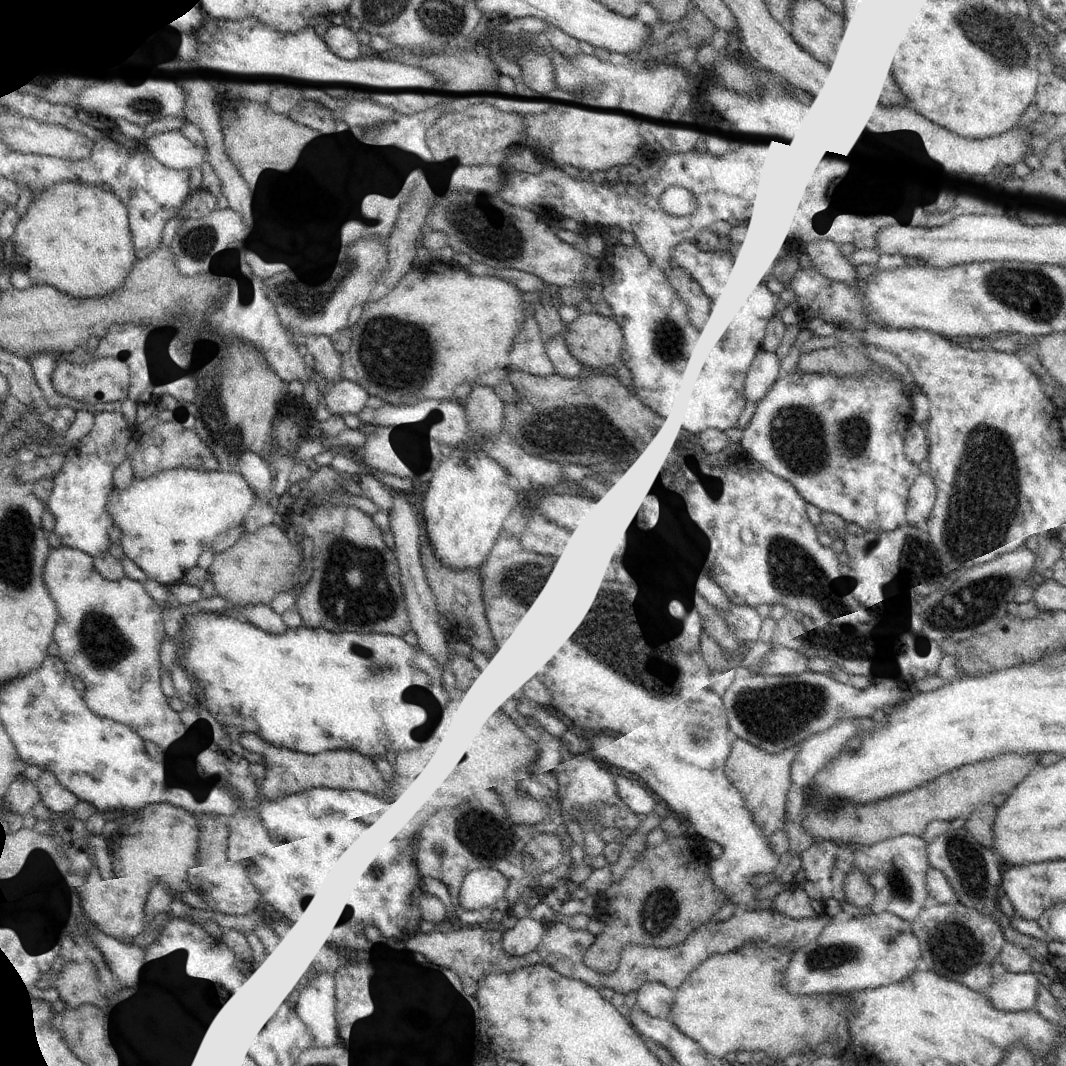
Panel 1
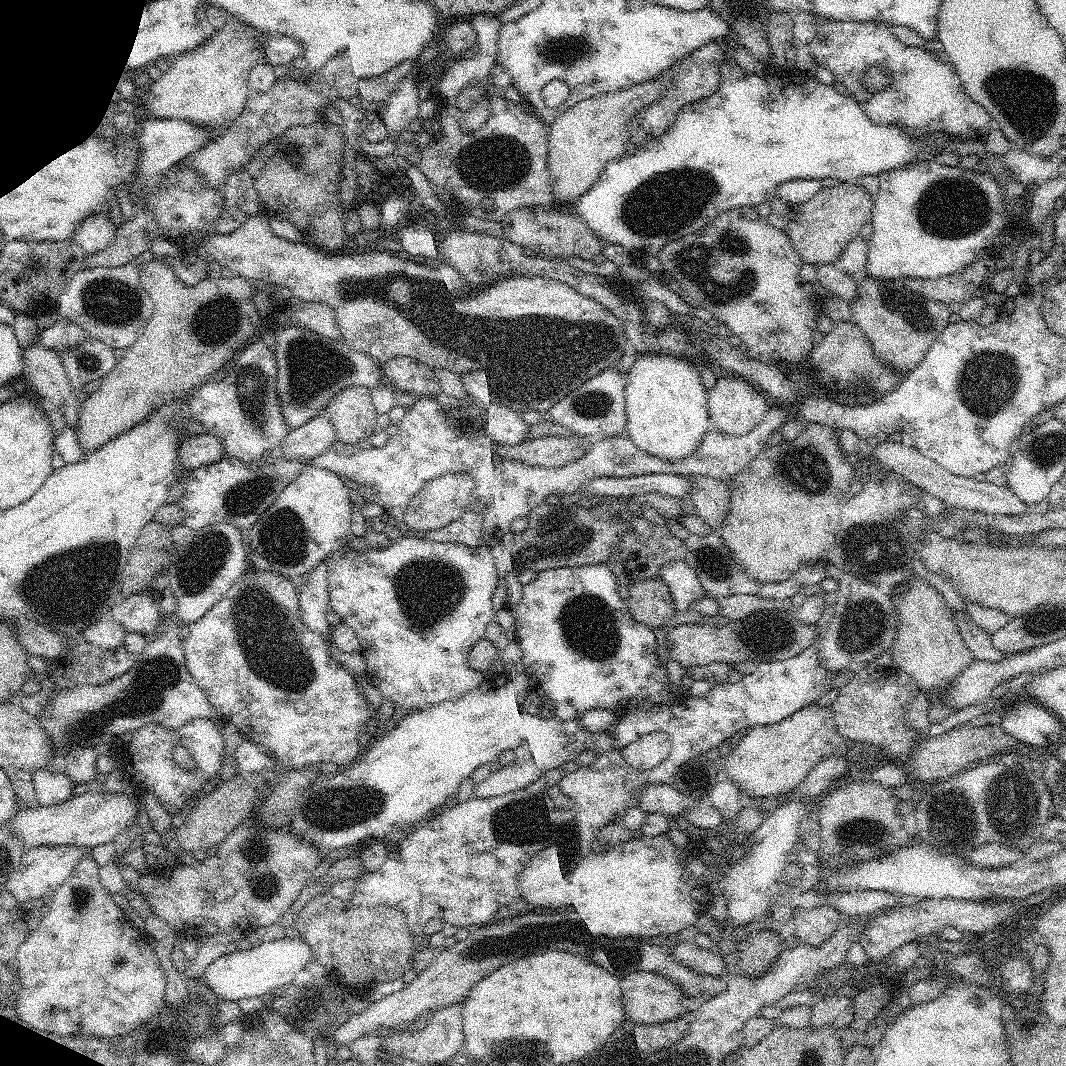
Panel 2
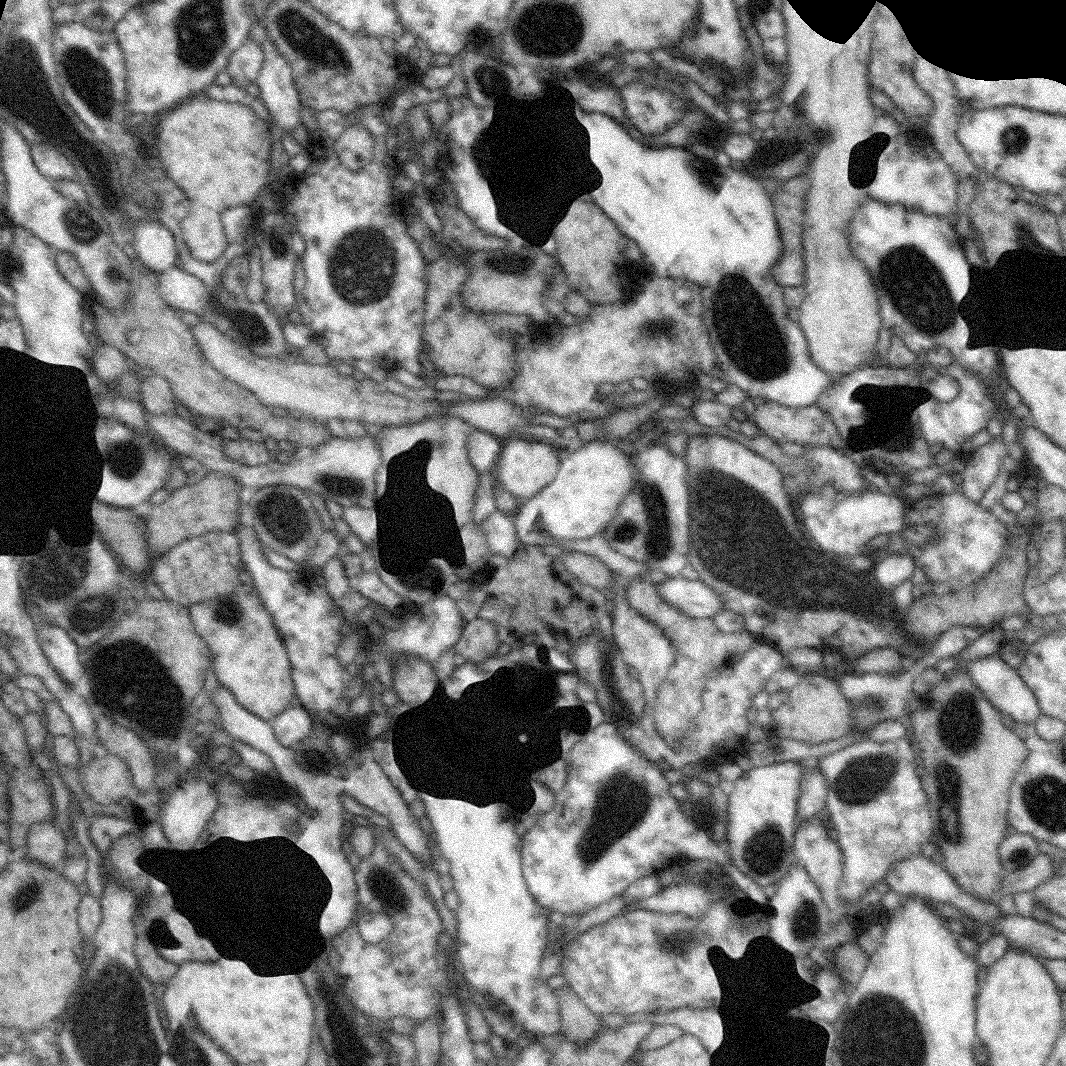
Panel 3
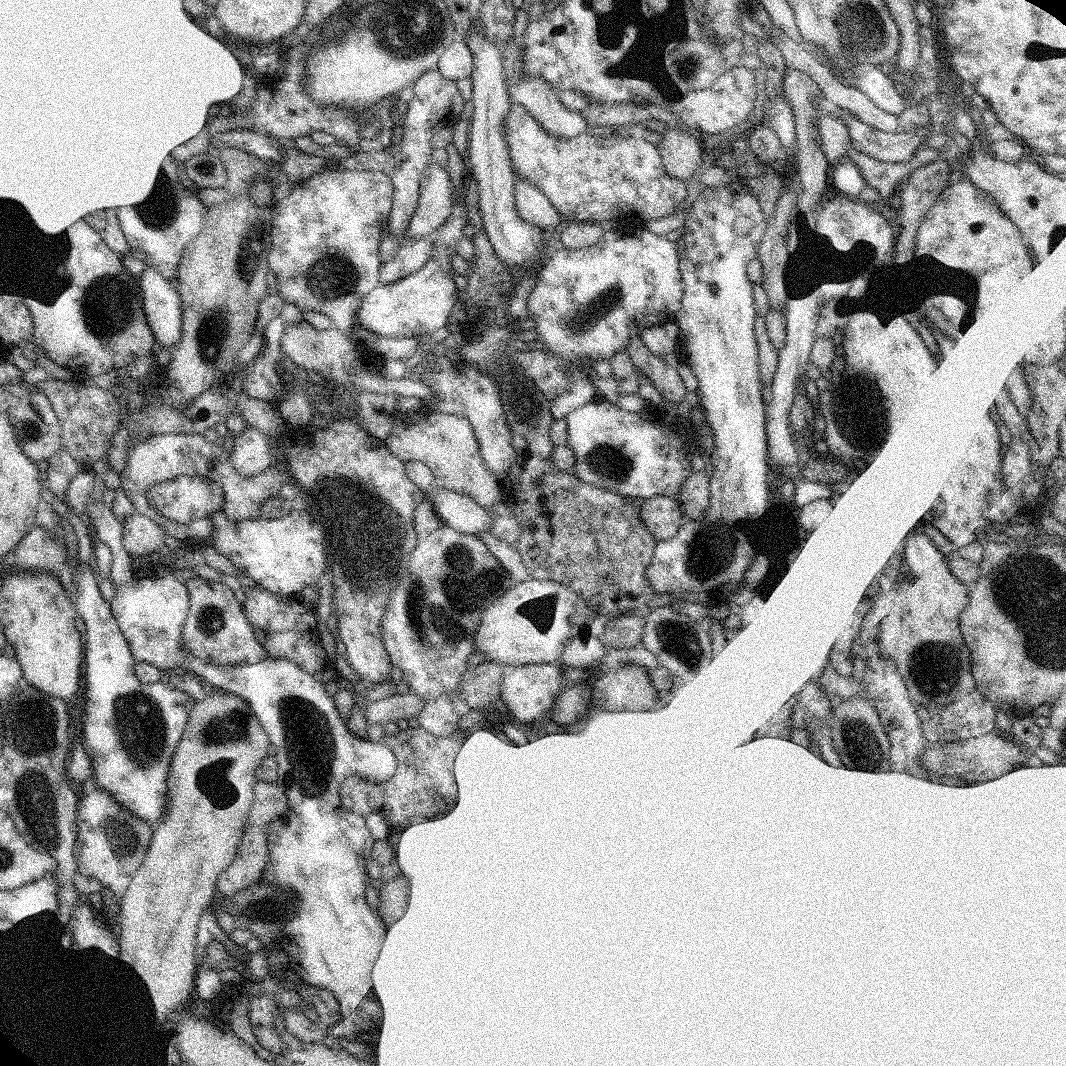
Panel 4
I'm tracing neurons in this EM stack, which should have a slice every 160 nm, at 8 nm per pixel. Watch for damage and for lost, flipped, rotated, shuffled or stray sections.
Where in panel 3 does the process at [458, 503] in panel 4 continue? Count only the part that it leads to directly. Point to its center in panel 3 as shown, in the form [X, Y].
[692, 597]

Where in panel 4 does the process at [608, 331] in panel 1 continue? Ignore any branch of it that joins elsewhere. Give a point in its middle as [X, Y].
[662, 515]

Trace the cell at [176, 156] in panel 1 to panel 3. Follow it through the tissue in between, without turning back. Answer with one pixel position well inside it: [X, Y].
[154, 244]

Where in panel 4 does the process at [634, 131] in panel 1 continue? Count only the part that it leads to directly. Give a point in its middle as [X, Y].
[918, 630]

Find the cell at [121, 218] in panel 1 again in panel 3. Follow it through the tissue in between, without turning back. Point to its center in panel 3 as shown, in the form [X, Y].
[218, 152]

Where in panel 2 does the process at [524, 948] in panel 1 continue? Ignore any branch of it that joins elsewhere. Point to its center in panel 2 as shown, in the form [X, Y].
[402, 106]

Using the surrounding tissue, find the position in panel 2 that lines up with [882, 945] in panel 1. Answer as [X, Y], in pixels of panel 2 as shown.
[95, 235]

